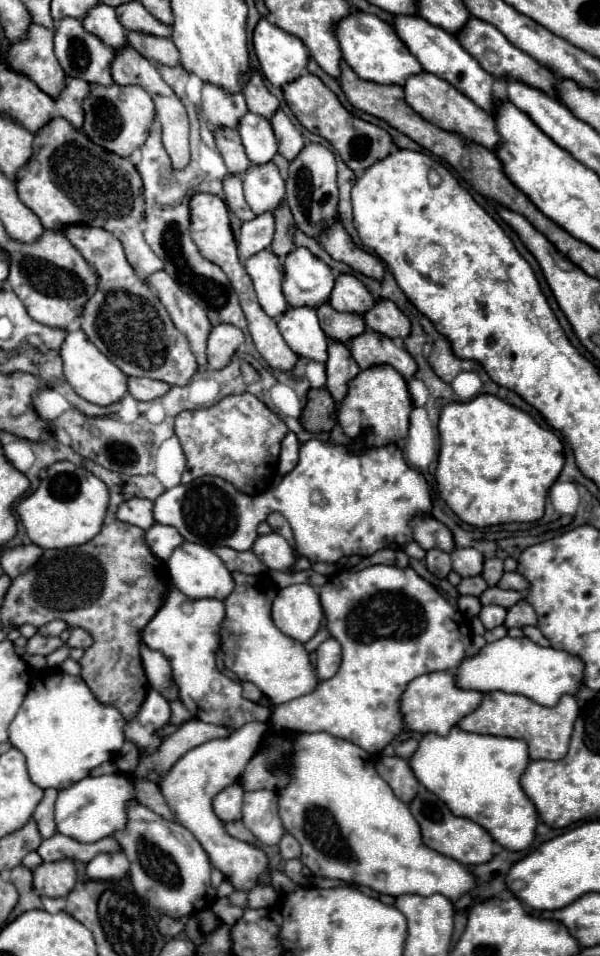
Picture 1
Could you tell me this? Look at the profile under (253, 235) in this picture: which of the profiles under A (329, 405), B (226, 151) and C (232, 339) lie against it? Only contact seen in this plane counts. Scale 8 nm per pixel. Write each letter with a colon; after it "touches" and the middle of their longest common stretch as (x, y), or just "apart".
A: apart
B: apart
C: apart

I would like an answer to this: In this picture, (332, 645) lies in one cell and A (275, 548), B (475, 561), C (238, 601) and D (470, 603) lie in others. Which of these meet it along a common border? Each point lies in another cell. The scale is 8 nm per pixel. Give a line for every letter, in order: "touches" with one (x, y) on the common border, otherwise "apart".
A: apart
B: apart
C: touches (315, 670)
D: apart

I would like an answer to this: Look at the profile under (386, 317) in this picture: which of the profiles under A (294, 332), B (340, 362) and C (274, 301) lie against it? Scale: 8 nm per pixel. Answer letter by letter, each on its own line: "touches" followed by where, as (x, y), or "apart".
A: apart
B: apart
C: apart

